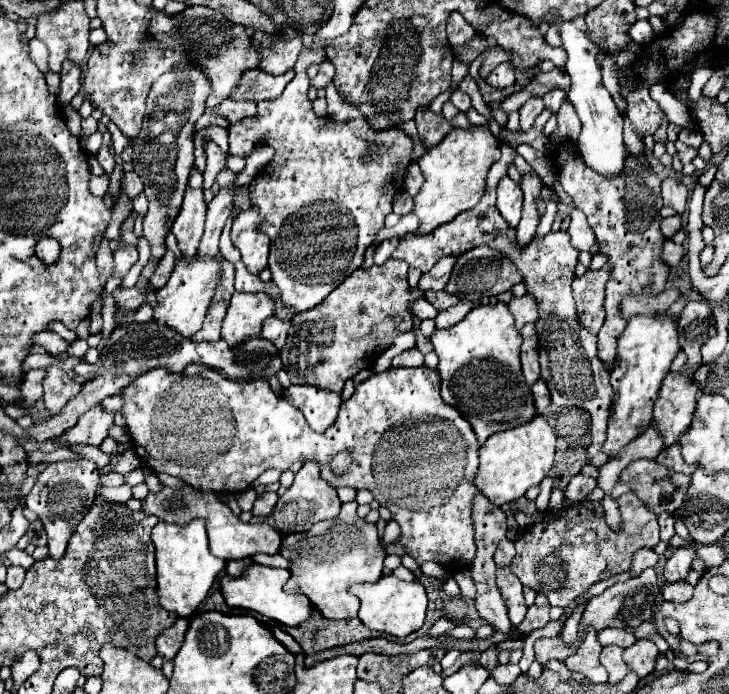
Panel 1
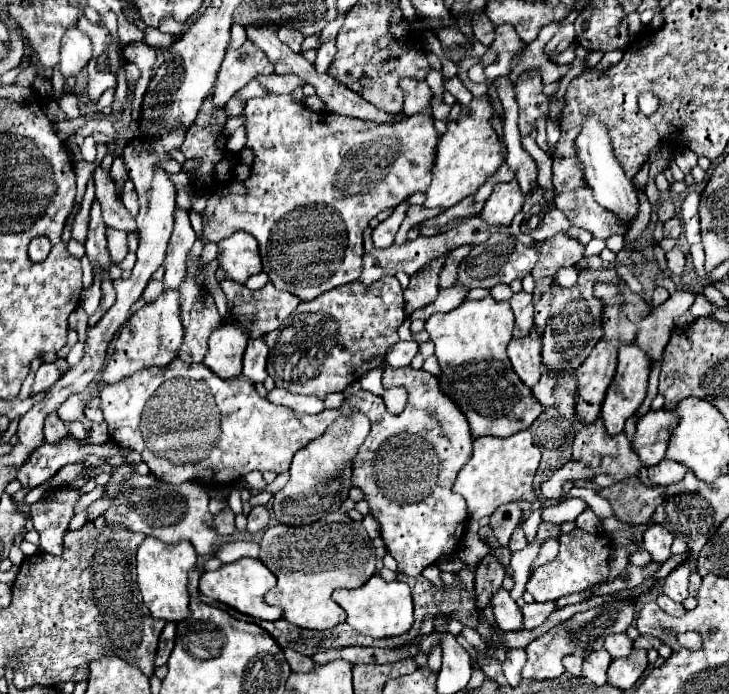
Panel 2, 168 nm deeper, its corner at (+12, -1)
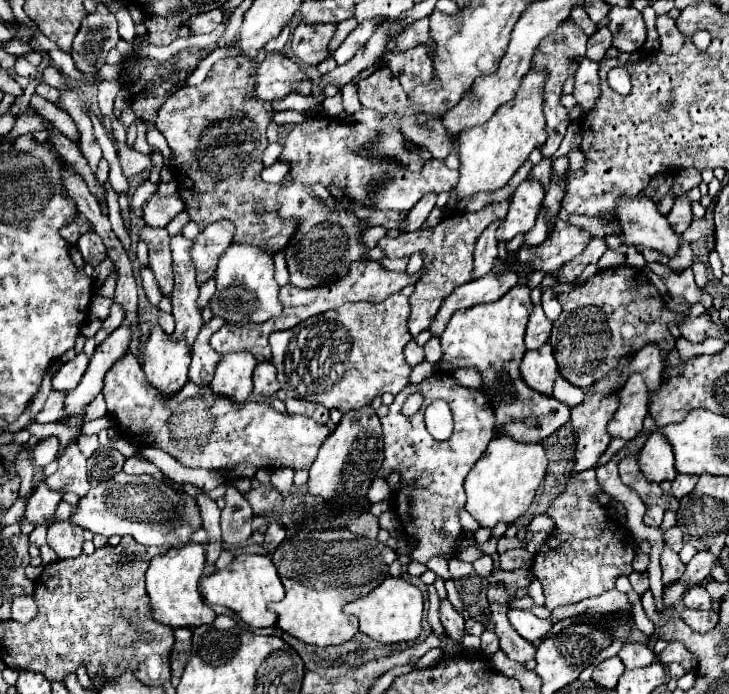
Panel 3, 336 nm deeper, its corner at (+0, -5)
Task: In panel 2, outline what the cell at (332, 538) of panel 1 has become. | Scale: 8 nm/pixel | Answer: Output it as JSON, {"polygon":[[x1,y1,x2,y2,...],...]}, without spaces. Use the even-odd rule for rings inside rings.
{"polygon":[[346,501,340,511,326,515,310,525,274,525,268,527,260,541,260,561,276,575,278,583,264,599,268,605,282,607,282,619,302,629,332,629,346,621,346,611,338,607,330,595,336,589,352,589,364,585,376,573,376,551,362,523,352,521,346,509,354,501]]}

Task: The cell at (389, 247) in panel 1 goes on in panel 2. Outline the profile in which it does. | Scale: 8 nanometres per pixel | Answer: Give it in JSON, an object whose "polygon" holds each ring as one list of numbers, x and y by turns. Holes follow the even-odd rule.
{"polygon":[[408,201,400,203,400,205,392,211,392,215,390,215,386,221,382,221,382,223,374,229,374,233,372,233,374,247,386,249,386,247,390,247,390,245,394,243,394,237,396,237,396,233,398,233,400,223,402,223,402,221,404,221,404,217,406,217,408,207,410,207,410,203,408,203]]}

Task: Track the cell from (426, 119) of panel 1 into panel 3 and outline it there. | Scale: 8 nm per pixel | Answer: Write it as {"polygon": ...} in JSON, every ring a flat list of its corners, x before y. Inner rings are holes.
{"polygon":[[418,45,412,51,390,53,386,57,388,69,400,79,406,93,410,93,418,85,434,83,434,65,426,55,426,47]]}

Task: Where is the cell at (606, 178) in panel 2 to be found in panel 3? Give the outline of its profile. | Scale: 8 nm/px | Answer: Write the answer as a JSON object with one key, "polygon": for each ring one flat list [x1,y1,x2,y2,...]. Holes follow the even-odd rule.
{"polygon":[[622,195,616,199,616,219,622,225,622,243,642,245,662,251,666,257,674,257,680,245,680,235,676,235,664,215,656,209,656,203,648,197]]}

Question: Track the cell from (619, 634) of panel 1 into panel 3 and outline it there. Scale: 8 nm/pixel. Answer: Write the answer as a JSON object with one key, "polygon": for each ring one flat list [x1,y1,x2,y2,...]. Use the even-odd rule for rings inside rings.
{"polygon":[[624,643,622,649,618,651,618,657,626,665,626,669,646,667,646,665,654,663,654,659,656,659,654,651,644,643]]}

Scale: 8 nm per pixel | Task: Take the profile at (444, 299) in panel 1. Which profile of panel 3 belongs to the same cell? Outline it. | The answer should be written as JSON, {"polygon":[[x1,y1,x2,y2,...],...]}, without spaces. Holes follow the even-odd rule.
{"polygon":[[508,201,504,203,496,203,496,205,488,205,482,211,476,213,456,213,456,215,448,215,444,217,434,229,426,231,426,229,418,229,414,233,400,233,396,239,390,237,382,237,378,241,378,245,386,251,386,257,394,259,394,251,422,251,424,255,424,265,426,271,424,275,418,279,414,293,410,295,410,305,412,305,412,313,408,317,408,329,412,335,418,335,420,331,430,327,432,317,436,315,436,311,440,309,440,305,444,303,444,299,460,285,470,281,470,273,472,273,472,263,474,263,474,245,476,239,480,237,480,233,492,223,492,221,500,221,504,215,508,213]]}

